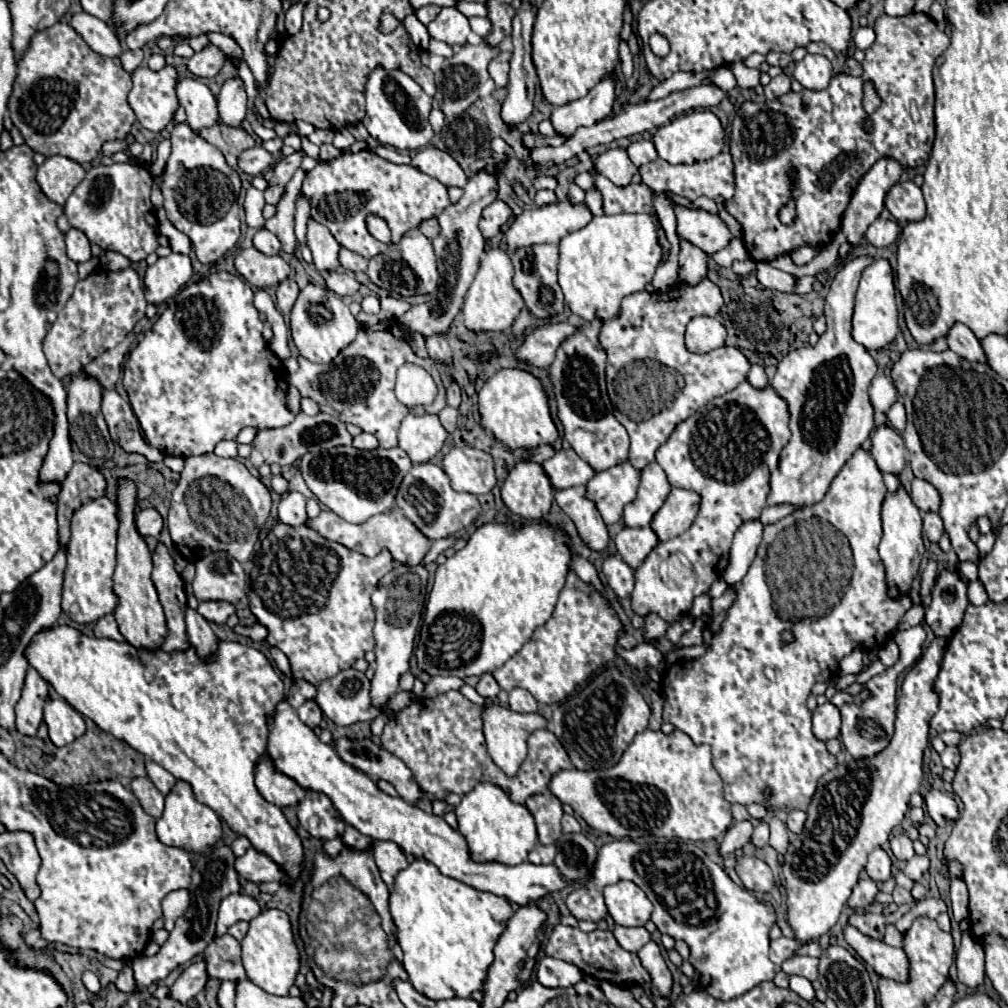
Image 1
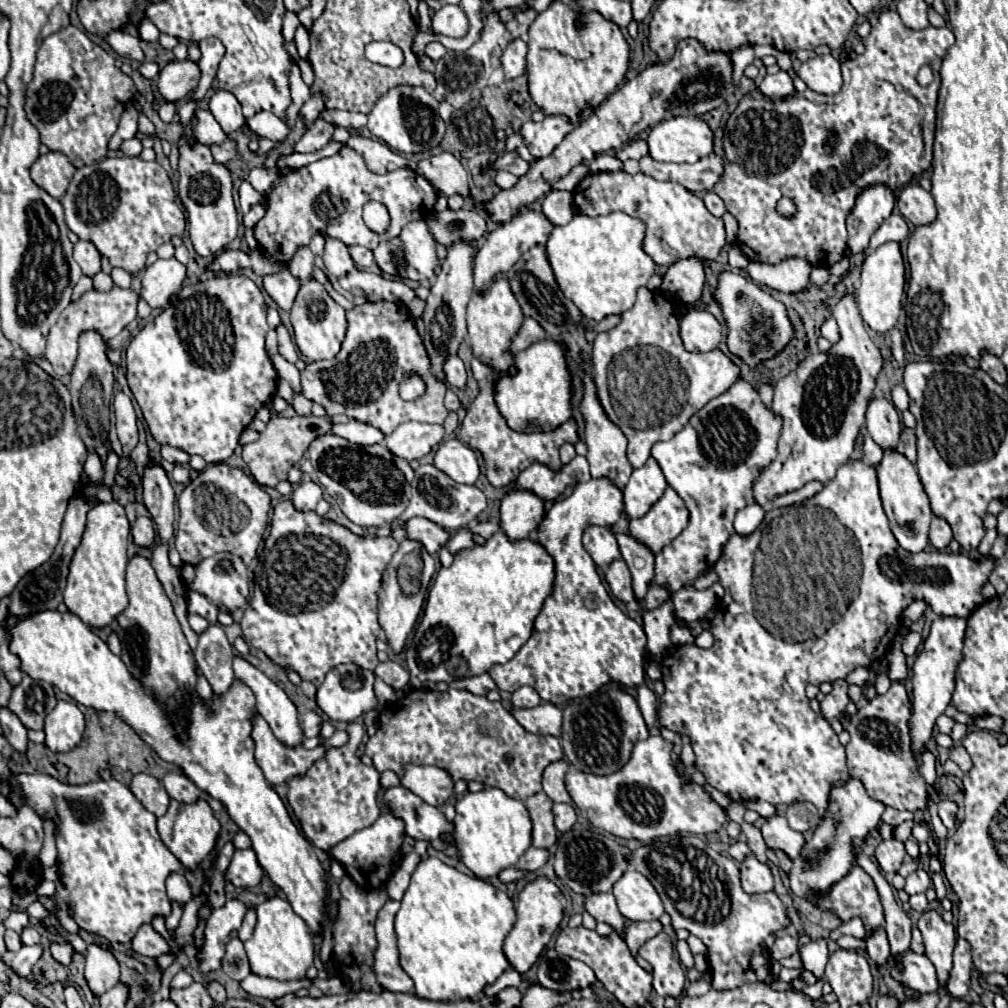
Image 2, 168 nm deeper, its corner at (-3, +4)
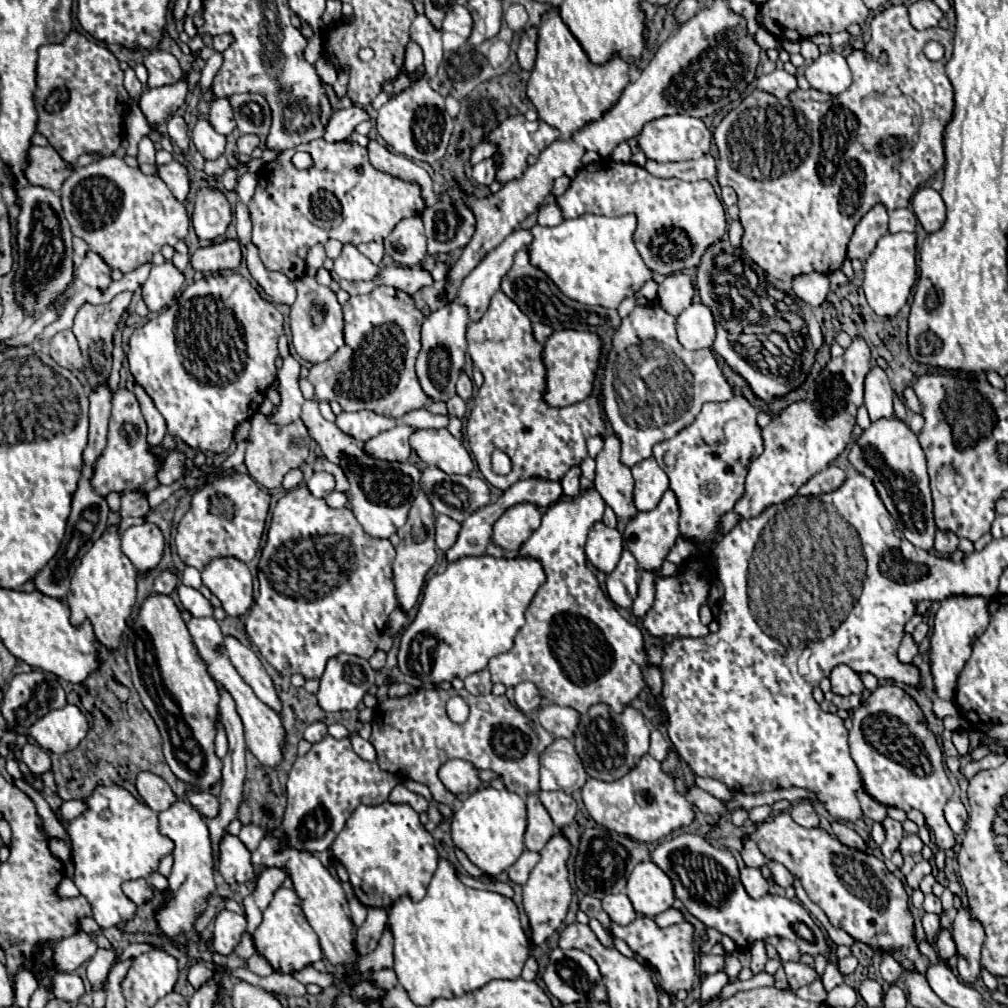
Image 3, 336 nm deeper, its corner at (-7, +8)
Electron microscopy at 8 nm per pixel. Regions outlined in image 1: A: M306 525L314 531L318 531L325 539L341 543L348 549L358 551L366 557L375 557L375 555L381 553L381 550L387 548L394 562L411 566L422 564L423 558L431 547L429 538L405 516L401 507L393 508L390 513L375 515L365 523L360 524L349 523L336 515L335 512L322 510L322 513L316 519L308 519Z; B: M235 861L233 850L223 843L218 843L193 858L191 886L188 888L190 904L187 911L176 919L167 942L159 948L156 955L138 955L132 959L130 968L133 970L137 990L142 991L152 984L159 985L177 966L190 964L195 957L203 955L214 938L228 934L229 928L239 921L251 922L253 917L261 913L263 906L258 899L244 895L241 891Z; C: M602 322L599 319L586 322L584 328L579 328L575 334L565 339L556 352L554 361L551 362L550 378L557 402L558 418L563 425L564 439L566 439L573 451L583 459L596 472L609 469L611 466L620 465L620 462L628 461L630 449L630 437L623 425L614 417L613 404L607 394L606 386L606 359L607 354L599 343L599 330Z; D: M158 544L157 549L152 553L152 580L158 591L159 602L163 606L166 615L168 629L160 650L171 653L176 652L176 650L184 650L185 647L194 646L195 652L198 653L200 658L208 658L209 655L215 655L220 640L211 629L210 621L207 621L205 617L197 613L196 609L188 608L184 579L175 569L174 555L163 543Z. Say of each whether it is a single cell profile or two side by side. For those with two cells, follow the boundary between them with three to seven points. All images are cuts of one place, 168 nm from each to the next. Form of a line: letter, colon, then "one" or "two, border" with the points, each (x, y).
A: one
B: two, border (240, 891), (227, 895), (220, 902), (214, 927), (214, 937)
C: one
D: two, border (188, 608), (184, 612), (184, 620), (190, 645)

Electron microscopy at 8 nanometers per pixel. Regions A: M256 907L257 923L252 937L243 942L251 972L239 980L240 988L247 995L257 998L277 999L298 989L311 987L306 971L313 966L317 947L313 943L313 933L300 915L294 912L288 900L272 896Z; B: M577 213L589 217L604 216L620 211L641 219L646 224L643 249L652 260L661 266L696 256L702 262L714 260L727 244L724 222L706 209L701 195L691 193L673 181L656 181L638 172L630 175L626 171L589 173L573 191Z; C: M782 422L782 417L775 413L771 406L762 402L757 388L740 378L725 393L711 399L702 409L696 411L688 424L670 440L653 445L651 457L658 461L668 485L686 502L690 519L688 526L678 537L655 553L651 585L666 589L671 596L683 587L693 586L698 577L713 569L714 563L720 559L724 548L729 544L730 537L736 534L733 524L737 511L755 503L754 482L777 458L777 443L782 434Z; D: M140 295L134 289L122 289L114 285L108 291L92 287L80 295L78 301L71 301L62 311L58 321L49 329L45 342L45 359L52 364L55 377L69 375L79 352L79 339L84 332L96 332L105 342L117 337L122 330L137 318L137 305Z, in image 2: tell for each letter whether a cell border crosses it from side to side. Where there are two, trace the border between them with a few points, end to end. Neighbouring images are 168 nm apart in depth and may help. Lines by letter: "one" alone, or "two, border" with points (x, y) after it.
A: two, border (250, 972), (282, 981), (305, 978)
B: one
C: one
D: one

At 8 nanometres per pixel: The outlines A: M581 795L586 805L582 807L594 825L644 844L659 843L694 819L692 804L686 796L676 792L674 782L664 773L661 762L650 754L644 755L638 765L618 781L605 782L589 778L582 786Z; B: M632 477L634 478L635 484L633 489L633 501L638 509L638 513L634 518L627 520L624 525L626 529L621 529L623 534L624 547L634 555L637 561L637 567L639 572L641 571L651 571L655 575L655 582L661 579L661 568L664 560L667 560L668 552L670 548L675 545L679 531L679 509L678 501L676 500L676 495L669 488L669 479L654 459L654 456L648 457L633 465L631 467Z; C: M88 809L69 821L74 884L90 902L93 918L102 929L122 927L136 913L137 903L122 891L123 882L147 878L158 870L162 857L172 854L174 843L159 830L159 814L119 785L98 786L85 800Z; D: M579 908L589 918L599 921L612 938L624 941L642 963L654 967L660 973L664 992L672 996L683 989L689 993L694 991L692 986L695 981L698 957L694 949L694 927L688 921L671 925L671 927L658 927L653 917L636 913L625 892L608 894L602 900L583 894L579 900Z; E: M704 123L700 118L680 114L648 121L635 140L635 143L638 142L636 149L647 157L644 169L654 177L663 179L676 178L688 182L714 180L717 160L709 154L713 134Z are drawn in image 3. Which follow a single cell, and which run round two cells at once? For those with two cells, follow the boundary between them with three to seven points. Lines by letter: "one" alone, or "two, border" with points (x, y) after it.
A: one
B: two, border (668, 487), (653, 508), (638, 512)
C: one
D: two, border (602, 900), (602, 908), (619, 924), (627, 924), (639, 914)
E: two, border (708, 154), (706, 153), (694, 159), (668, 162), (647, 160)

